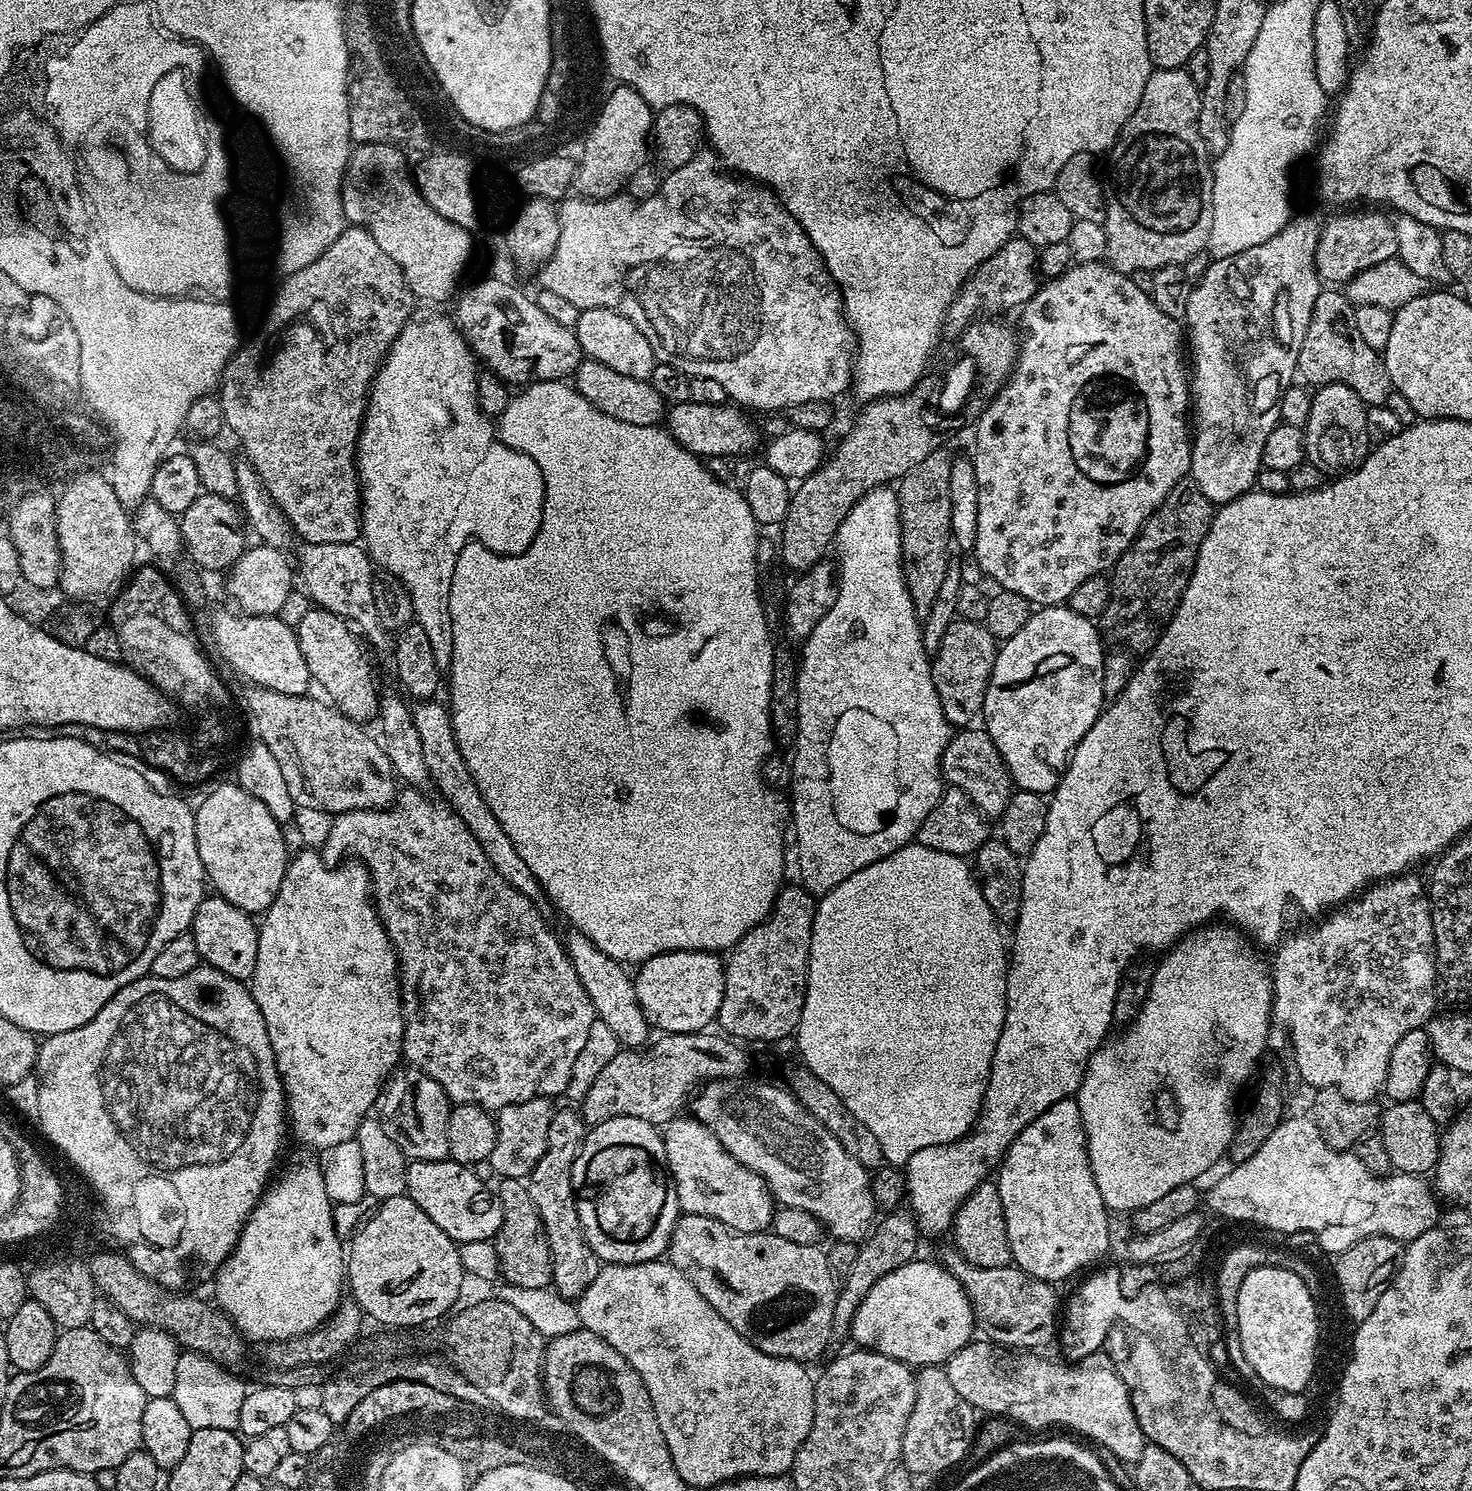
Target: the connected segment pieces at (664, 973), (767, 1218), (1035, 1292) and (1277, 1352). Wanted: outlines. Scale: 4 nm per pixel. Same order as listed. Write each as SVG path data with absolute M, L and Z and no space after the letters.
M663 952L654 958L645 960L635 973L637 1000L649 1025L656 1024L661 1033L670 1032L703 1032L708 1023L715 1021L720 1015L722 996L724 994L725 961L715 952Z
M673 1118L663 1125L662 1135L681 1213L702 1214L726 1222L726 1226L739 1232L765 1231L771 1225L774 1211L774 1197L768 1191L768 1183L730 1155L706 1125L695 1118L680 1119Z
M955 1246L942 1249L938 1260L947 1272L954 1274L954 1278L958 1278L958 1282L966 1290L968 1300L972 1304L972 1313L976 1315L979 1331L984 1331L993 1345L1005 1344L1008 1348L1020 1348L1016 1350L1044 1350L1040 1348L1046 1347L1051 1340L1053 1343L1057 1339L1058 1325L1062 1320L1062 1296L1060 1300L1055 1283L1034 1278L1015 1266L976 1268Z
M1259 1268L1246 1274L1242 1290L1238 1290L1238 1334L1242 1338L1242 1351L1254 1368L1261 1385L1280 1384L1281 1388L1300 1388L1312 1372L1313 1344L1316 1344L1316 1315L1312 1313L1312 1303L1317 1297L1313 1289L1285 1268Z

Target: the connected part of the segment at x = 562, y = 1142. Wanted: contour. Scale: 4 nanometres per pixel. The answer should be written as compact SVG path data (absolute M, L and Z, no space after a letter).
M564 1106L564 1109L553 1111L550 1118L550 1134L546 1138L546 1154L538 1158L538 1166L526 1177L526 1183L530 1190L530 1198L534 1198L534 1206L544 1223L546 1238L550 1242L550 1254L552 1255L552 1284L555 1291L565 1296L567 1300L575 1301L598 1278L602 1267L602 1261L594 1254L592 1247L588 1245L588 1239L584 1233L584 1227L580 1225L578 1210L576 1209L576 1188L572 1185L572 1171L574 1162L580 1153L580 1147L584 1145L586 1125L584 1117L575 1107Z

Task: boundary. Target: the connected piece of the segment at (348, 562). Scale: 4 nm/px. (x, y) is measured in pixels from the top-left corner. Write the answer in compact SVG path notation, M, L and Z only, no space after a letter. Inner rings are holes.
M359 543L355 544L304 544L304 561L298 564L298 580L309 597L320 596L319 603L331 605L331 600L340 599L344 608L355 604L371 605L374 600L374 565L371 556Z

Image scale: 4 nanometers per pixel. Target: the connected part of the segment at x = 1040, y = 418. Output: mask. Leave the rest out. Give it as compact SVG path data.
M1097 262L1094 264L1077 264L1073 263L1072 268L1068 270L1068 276L1064 276L1061 280L1056 280L1055 284L1049 284L1040 296L1036 297L1034 306L1028 307L1026 330L1028 332L1028 340L1044 340L1044 344L1048 344L1048 348L1024 348L1023 360L1072 360L1072 364L1076 364L1076 356L1072 356L1072 352L1076 352L1076 336L1080 336L1080 376L1016 376L1012 380L1011 387L1003 392L1003 396L992 404L992 408L988 409L987 415L984 415L983 423L980 424L979 432L979 453L972 460L972 465L976 471L976 481L978 482L978 530L976 531L976 546L974 555L980 563L980 568L989 576L1005 592L1013 592L1014 594L1022 594L1022 598L1026 598L1033 606L1060 606L1065 602L1071 601L1072 596L1078 590L1078 586L1082 586L1090 578L1107 573L1115 568L1116 563L1122 558L1122 554L1136 541L1136 535L1150 518L1150 514L1154 514L1154 510L1166 498L1166 494L1170 494L1170 490L1174 490L1176 483L1185 479L1189 475L1192 466L1192 440L1190 439L1190 376L1186 371L1186 344L1182 339L1182 328L1177 321L1171 316L1167 316L1160 307L1154 303L1151 295L1138 290L1131 275L1119 272L1118 269L1112 267L1107 262Z

